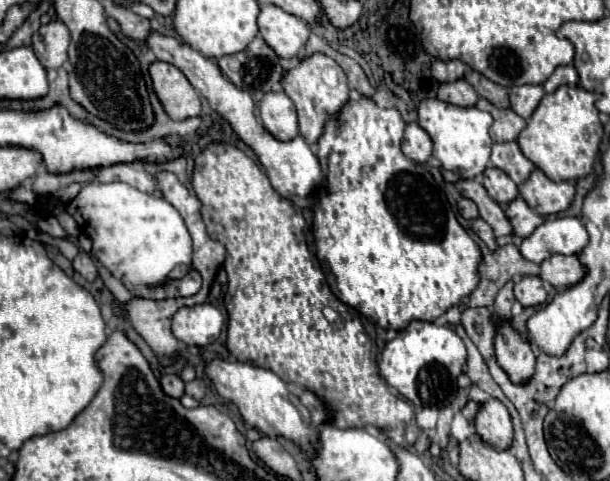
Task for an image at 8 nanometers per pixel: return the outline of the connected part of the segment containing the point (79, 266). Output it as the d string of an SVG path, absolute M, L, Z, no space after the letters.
M79 252L77 258L73 260L73 268L75 272L79 272L87 282L93 282L97 278L97 268L93 264L93 258L85 252Z

